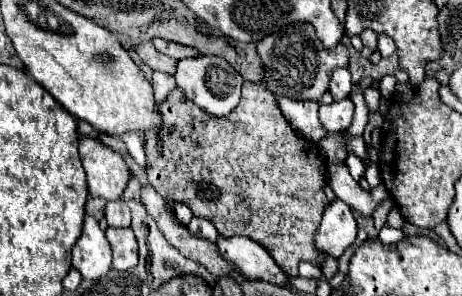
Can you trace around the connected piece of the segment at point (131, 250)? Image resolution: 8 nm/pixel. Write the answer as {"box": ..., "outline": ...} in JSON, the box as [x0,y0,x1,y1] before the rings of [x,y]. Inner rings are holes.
{"box":[105,228,137,270],"outline":[[[107,228],[105,236],[113,248],[113,270],[131,270],[137,264],[137,240],[131,228]]]}

